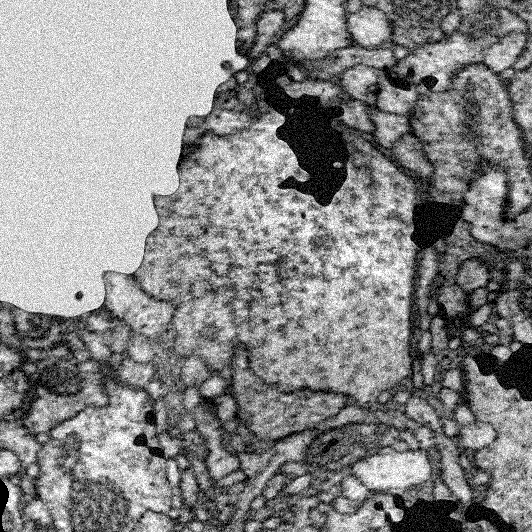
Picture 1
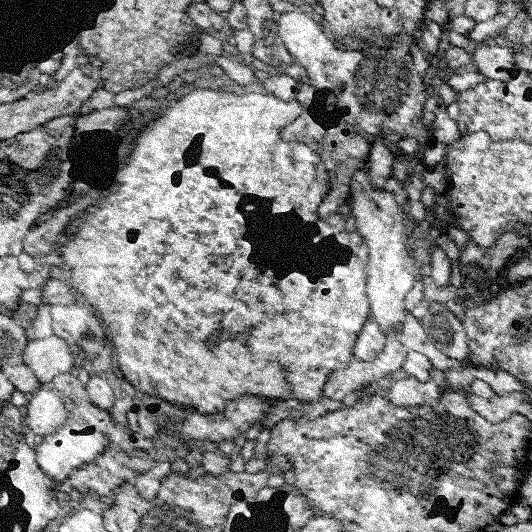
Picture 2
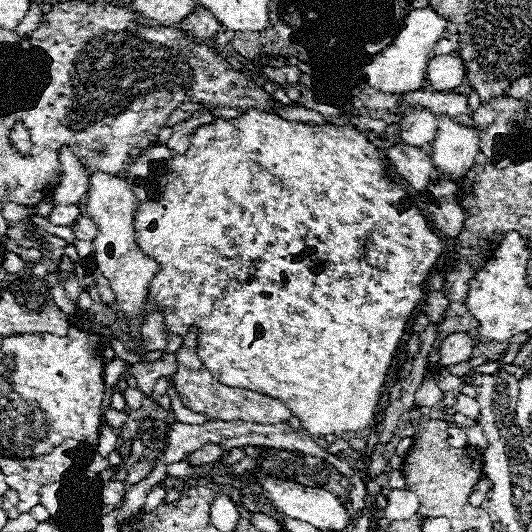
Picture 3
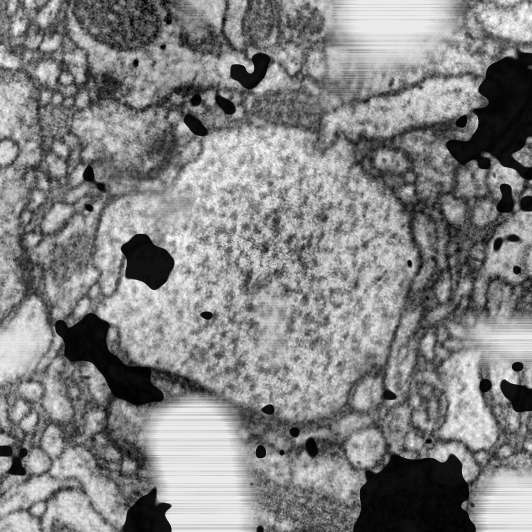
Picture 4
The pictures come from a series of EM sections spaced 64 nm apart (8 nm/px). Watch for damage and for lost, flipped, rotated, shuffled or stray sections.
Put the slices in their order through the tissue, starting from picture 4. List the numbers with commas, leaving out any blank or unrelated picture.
4, 1, 3, 2

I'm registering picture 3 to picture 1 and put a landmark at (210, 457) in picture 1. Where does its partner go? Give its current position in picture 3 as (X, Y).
(141, 410)

